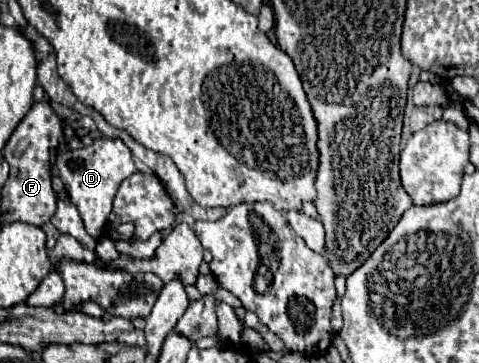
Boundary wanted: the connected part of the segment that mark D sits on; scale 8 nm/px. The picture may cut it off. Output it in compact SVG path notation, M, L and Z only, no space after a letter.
M96 139L90 147L76 149L76 151L64 151L56 159L58 175L66 187L66 193L70 201L80 211L80 217L86 225L88 235L98 239L102 235L102 227L106 225L106 219L112 211L114 195L120 187L120 183L136 173L134 161L130 157L130 149L120 139Z

